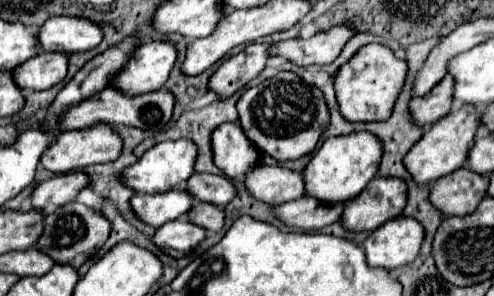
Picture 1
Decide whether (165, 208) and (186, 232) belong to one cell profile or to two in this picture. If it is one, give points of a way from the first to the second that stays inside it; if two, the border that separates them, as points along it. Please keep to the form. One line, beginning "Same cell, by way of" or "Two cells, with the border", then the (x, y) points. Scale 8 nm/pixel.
Two cells, with the border (157, 229), (159, 227), (162, 227), (165, 223), (168, 223), (169, 221), (174, 221), (175, 219), (178, 219), (180, 217), (185, 217)

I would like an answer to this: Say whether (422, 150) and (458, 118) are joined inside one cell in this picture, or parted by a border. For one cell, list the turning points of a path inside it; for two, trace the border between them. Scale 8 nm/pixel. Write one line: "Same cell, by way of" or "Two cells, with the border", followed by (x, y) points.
Same cell, by way of (438, 134)

